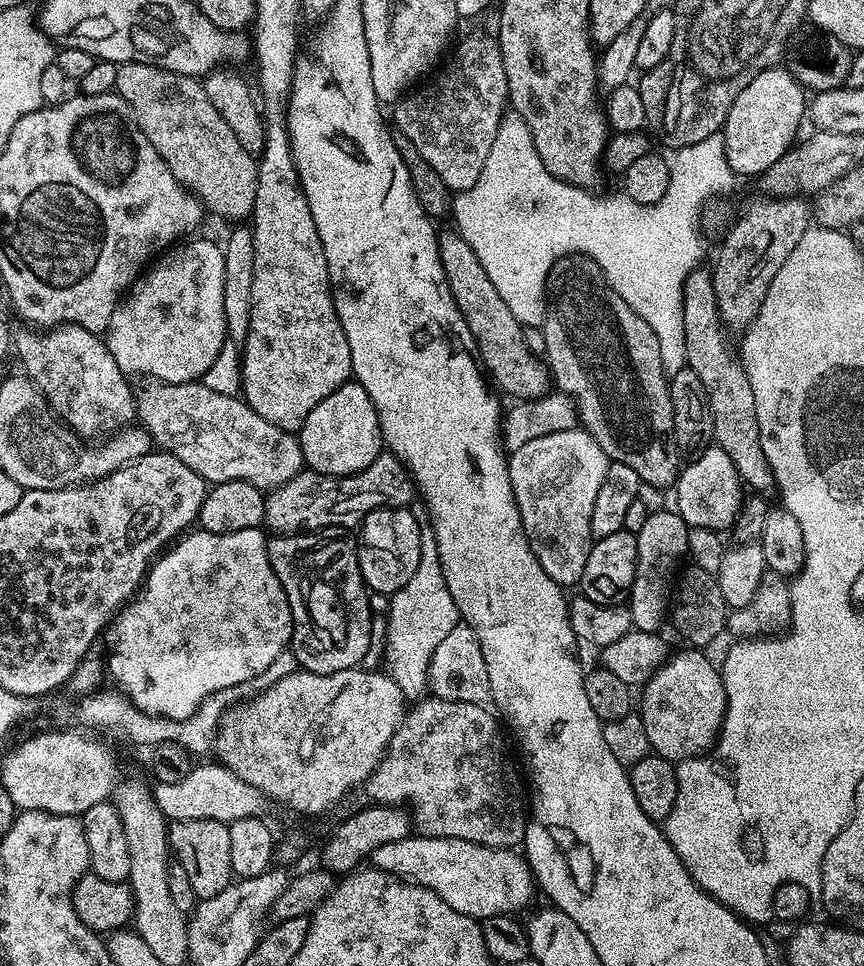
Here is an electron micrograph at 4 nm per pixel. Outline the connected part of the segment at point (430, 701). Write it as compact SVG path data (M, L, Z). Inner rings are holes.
M424 698L407 709L404 720L396 727L396 733L390 738L388 749L384 751L384 757L378 762L378 766L371 772L362 785L362 792L374 804L394 804L403 806L410 813L411 823L415 831L421 836L430 838L462 838L466 842L478 842L482 846L491 848L515 849L524 839L524 825L526 823L526 796L520 793L520 776L504 749L504 740L500 737L500 728L496 725L497 717L487 712L484 704L474 702L450 702L435 698Z

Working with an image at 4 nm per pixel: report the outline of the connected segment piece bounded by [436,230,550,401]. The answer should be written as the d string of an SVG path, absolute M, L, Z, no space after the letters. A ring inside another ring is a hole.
M455 230L449 232L440 232L436 237L438 258L442 264L442 270L446 276L446 282L450 286L450 294L466 320L466 326L470 328L470 334L474 336L478 359L482 365L483 371L490 377L491 383L501 388L508 396L516 396L517 401L536 400L539 396L544 396L550 391L550 373L548 365L537 353L531 352L524 341L524 325L510 314L510 306L502 302L502 297L498 290L494 290L494 282L486 278L486 270L482 270L482 262L478 262L478 254L470 250L466 238L462 238L460 233Z

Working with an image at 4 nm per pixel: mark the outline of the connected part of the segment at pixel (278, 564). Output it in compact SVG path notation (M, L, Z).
M276 534L268 540L268 557L270 558L270 566L274 570L274 574L278 578L278 582L282 582L284 593L288 599L288 605L292 611L292 639L290 641L290 649L295 654L299 667L305 672L317 672L318 674L334 674L338 670L346 670L347 668L355 668L363 661L366 650L370 646L370 622L372 616L368 611L368 594L369 589L364 583L360 567L358 566L358 558L356 557L356 544L353 541L343 540L340 534Z

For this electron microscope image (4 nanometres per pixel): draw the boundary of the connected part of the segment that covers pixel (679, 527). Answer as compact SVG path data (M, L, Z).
M661 510L650 512L646 522L642 522L642 530L636 533L636 573L632 590L626 597L626 607L632 615L632 627L635 631L661 631L660 623L663 620L665 623L666 620L674 577L681 567L680 559L685 559L688 550L688 529L688 523L681 518L679 512Z

